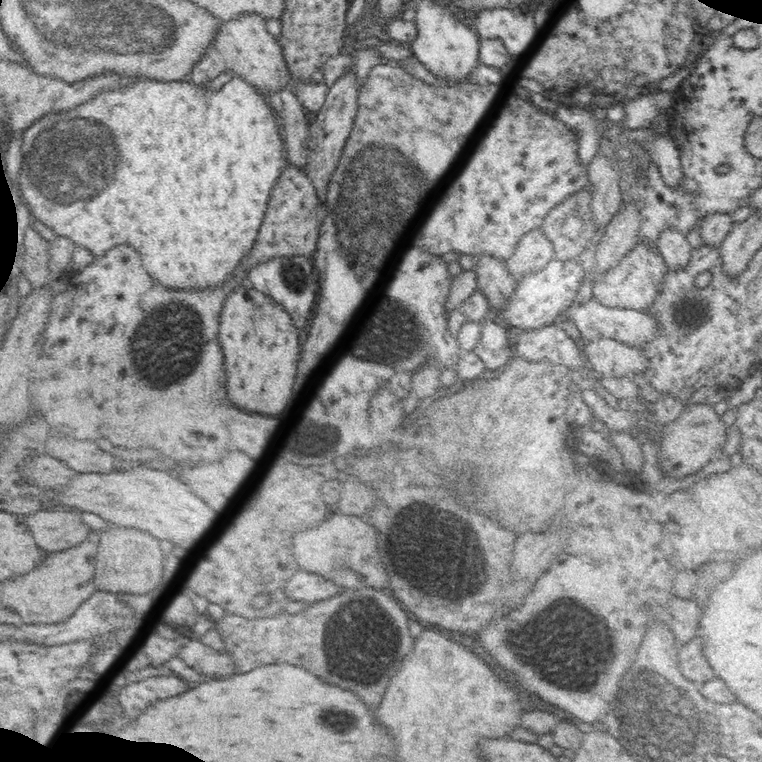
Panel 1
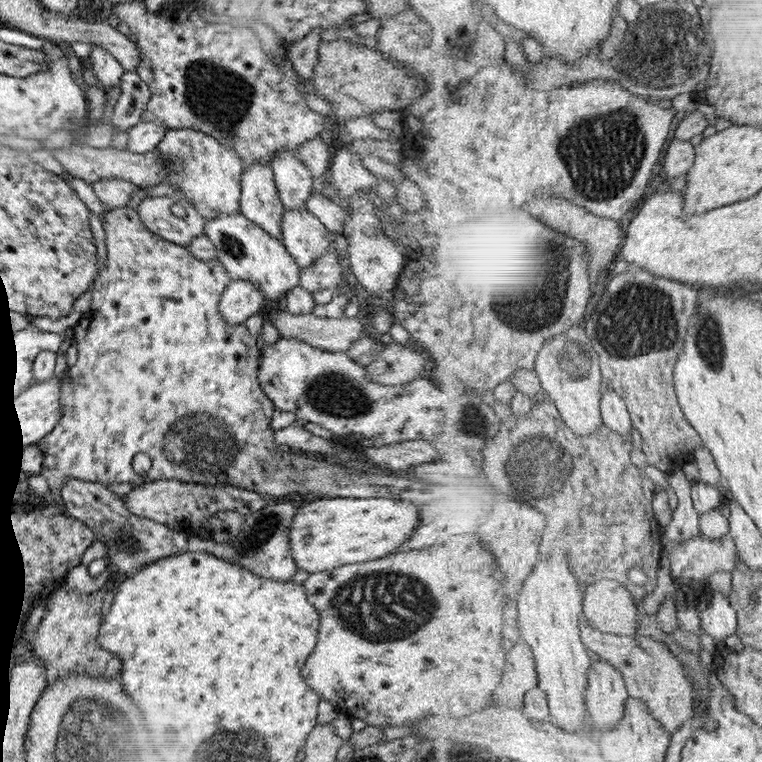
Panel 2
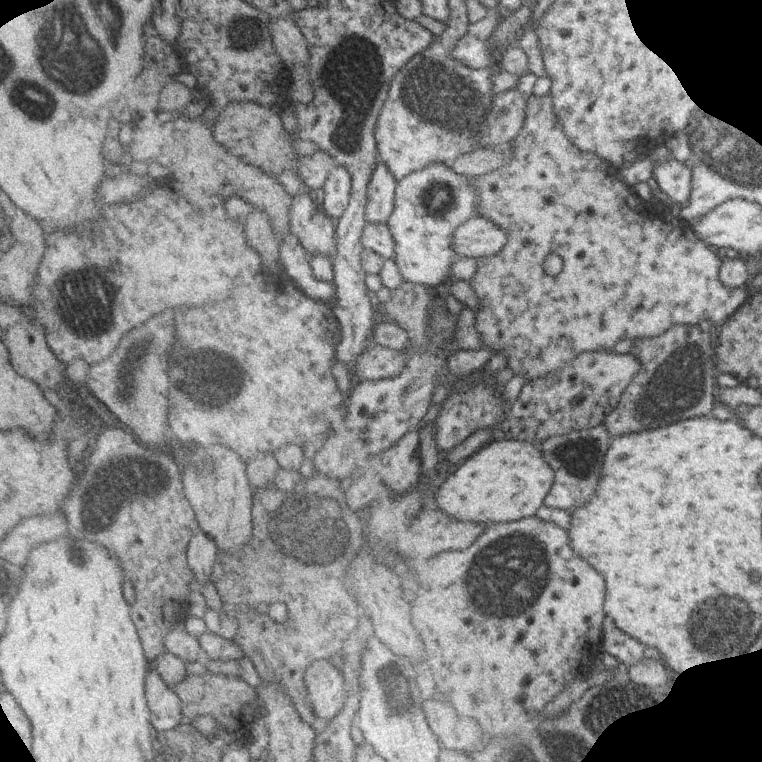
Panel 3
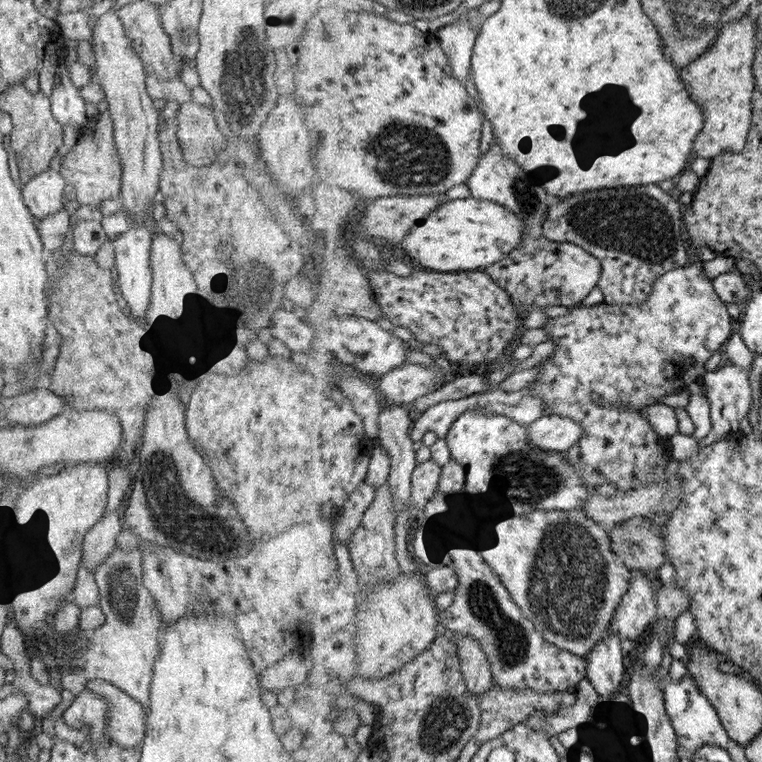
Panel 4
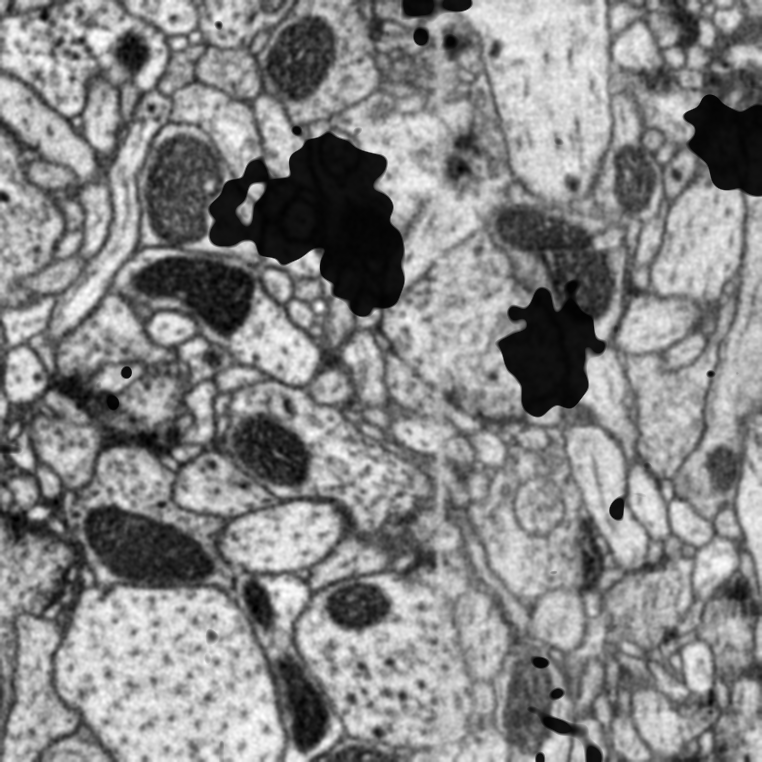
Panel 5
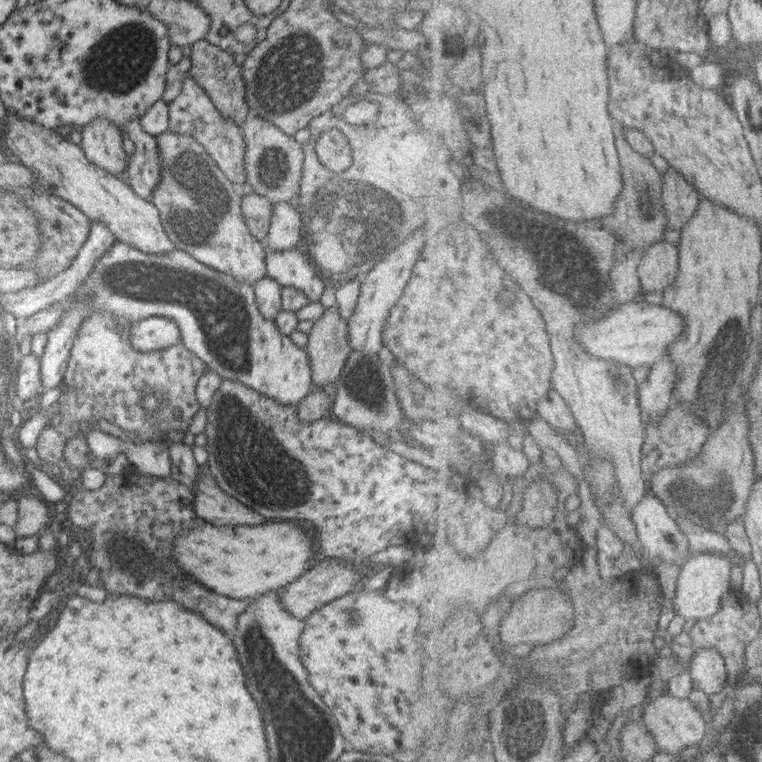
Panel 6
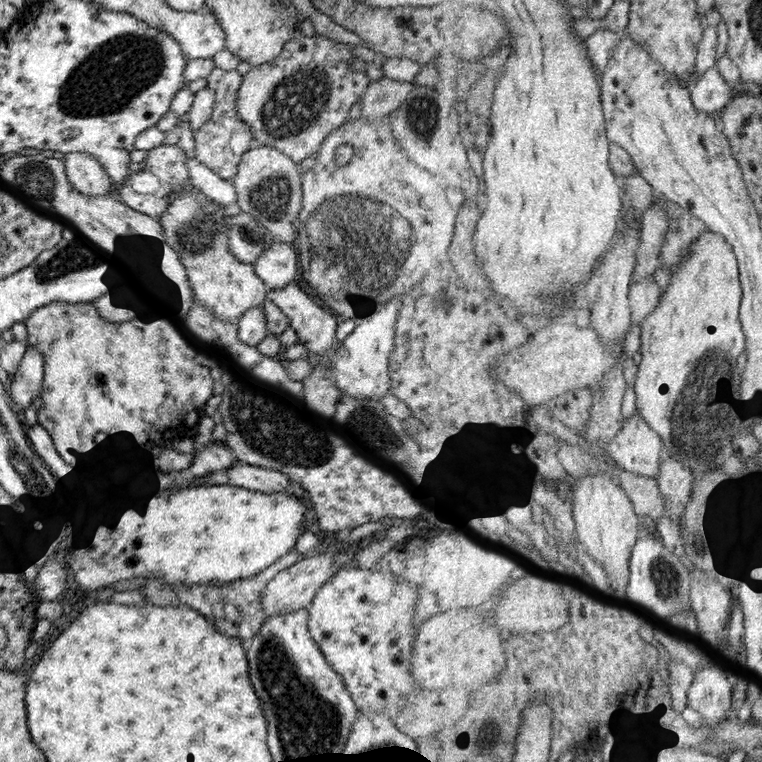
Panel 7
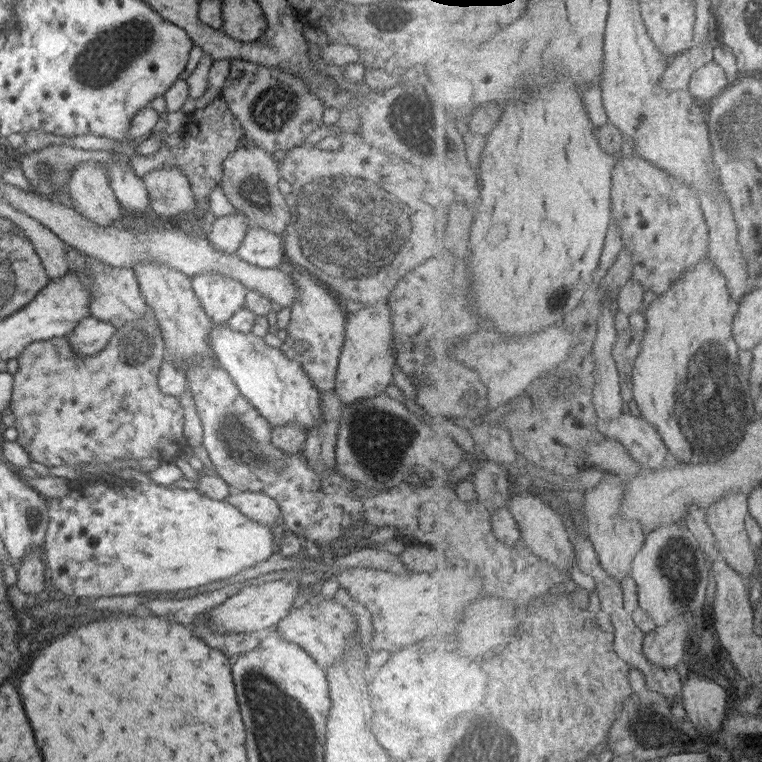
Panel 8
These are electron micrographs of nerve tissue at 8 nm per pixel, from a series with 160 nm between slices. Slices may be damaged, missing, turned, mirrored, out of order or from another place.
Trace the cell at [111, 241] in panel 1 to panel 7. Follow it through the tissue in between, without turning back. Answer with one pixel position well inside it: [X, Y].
[140, 707]

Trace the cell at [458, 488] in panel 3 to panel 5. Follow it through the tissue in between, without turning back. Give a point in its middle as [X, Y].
[293, 537]

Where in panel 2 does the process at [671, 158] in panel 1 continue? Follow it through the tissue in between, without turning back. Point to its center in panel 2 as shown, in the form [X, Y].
[134, 95]

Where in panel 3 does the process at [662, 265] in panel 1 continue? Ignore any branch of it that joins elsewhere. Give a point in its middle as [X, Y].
[436, 106]

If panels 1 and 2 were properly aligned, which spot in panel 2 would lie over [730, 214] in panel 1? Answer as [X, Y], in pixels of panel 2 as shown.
[122, 77]

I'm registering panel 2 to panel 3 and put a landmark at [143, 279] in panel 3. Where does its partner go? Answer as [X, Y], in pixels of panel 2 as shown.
[536, 174]

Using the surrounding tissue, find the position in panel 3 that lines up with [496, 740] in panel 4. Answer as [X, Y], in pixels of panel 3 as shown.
[299, 7]

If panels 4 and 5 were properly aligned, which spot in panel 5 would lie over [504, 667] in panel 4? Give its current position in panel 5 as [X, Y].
[248, 93]

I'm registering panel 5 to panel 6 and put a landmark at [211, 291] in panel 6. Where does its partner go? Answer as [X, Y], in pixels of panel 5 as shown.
[203, 289]

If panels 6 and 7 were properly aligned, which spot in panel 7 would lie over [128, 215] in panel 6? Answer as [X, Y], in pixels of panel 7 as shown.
[109, 217]

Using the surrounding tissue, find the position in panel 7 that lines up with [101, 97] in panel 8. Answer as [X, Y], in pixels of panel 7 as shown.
[93, 118]

